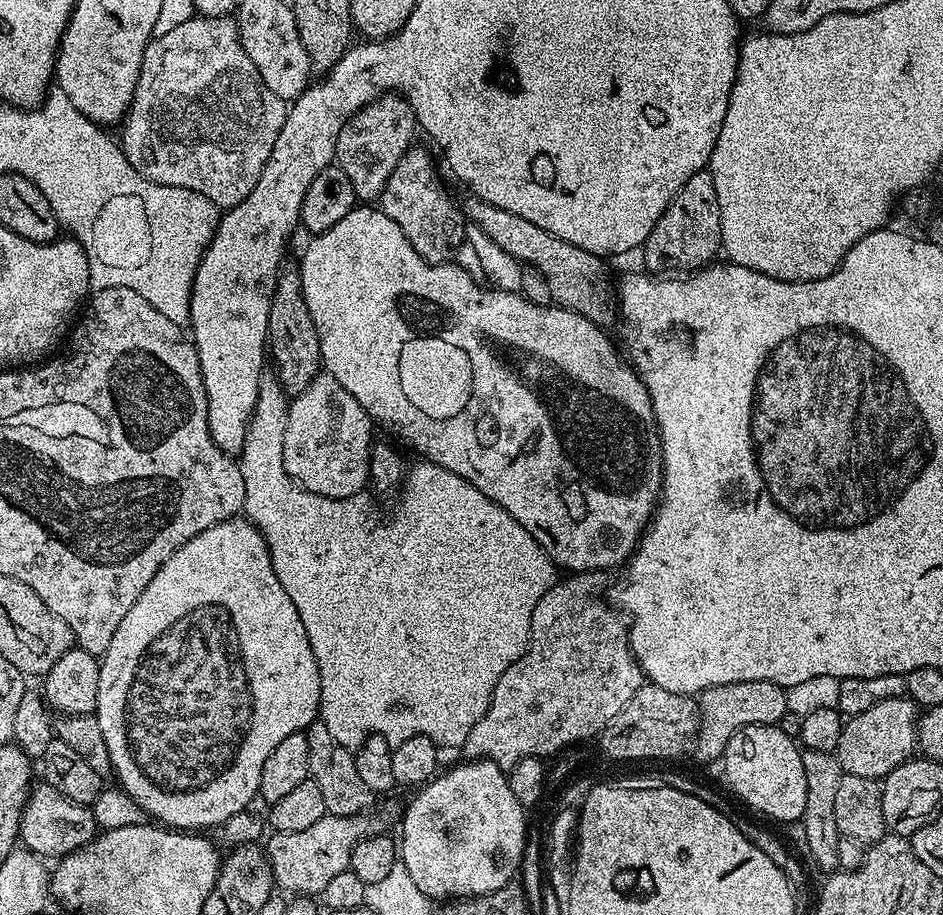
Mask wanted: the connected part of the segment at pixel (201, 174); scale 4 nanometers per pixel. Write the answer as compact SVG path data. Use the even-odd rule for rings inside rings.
M199 14L193 15L191 20L182 22L182 26L174 26L174 30L169 30L168 33L155 37L149 40L148 45L144 47L144 57L142 58L142 70L138 74L138 86L132 95L132 104L122 121L122 129L124 133L118 136L118 143L124 149L124 157L130 162L130 166L134 166L134 170L138 170L138 174L142 174L147 180L153 180L155 184L165 184L171 188L185 188L186 190L194 190L198 194L202 194L206 198L210 198L210 202L216 204L217 209L227 210L238 206L238 202L242 202L242 198L246 198L246 194L250 194L250 190L254 190L254 186L258 186L258 178L262 178L262 166L266 166L266 158L270 158L270 150L274 150L274 141L277 140L278 134L282 130L282 122L286 122L286 114L288 108L285 101L278 98L278 94L274 94L274 90L270 90L270 86L266 86L266 82L262 82L262 74L258 74L254 62L250 62L250 54L246 54L246 50L242 50L242 42L240 35L236 29L235 19L227 16L202 16Z

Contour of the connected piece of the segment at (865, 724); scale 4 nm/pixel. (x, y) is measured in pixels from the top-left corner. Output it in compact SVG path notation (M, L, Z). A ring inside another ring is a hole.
M904 696L886 698L886 702L878 702L878 706L862 710L862 714L847 717L842 738L838 738L835 750L838 762L847 775L883 781L890 774L890 770L897 768L917 751L917 723L917 705Z

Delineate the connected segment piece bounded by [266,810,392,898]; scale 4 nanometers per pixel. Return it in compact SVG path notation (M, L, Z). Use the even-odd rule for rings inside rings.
M369 811L367 814L358 816L330 816L325 814L314 822L314 826L309 826L306 830L294 830L293 832L272 832L269 835L266 851L268 861L272 867L272 878L277 889L284 892L296 892L300 898L316 898L322 890L326 890L330 878L335 878L337 874L349 871L352 867L352 855L354 846L358 846L360 840L365 840L371 836L383 836L389 831L392 824L392 816L388 812Z

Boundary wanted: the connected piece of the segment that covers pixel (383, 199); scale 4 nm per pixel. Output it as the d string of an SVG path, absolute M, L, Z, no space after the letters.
M413 146L406 154L402 154L398 166L394 166L394 174L390 174L378 198L378 207L386 214L386 218L394 218L394 222L398 222L421 258L431 264L445 263L447 228L452 220L452 196L444 189L444 184L436 173L436 164L426 149Z

